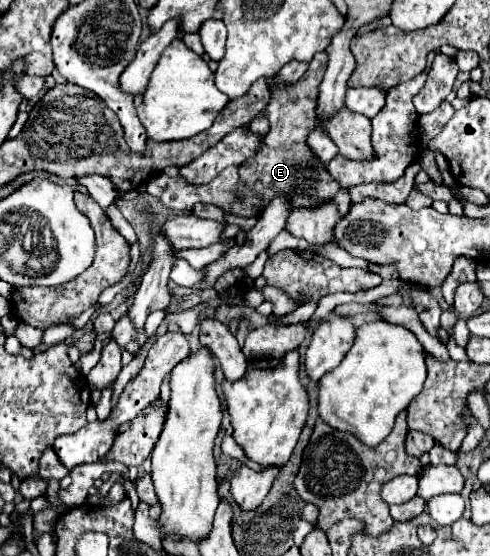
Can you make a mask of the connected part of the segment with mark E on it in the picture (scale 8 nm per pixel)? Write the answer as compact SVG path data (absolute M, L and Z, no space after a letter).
M323 51L315 55L315 59L309 63L309 69L295 85L273 87L273 97L265 109L265 117L269 119L271 129L261 141L261 145L257 147L253 161L247 159L243 165L239 165L241 183L245 183L253 195L261 197L257 205L259 213L269 205L269 201L275 195L283 195L295 209L297 207L311 209L331 201L341 189L339 183L329 175L327 167L319 161L319 157L315 157L315 153L307 145L307 135L317 125L315 107L317 107L319 83L323 79L325 69L327 69L327 61Z

